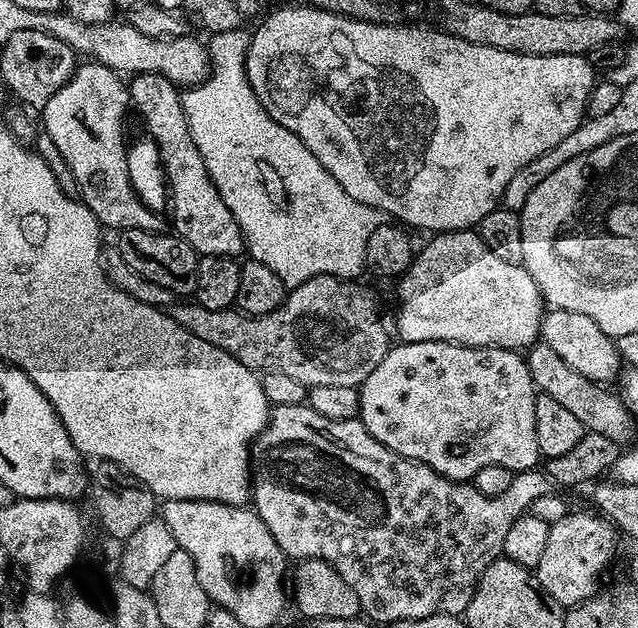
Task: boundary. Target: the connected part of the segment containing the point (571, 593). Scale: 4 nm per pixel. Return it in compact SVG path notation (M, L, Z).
M570 510L564 518L560 518L560 522L551 524L544 555L536 569L538 584L543 592L566 610L575 608L600 591L598 579L614 556L614 525L605 516L590 512Z

